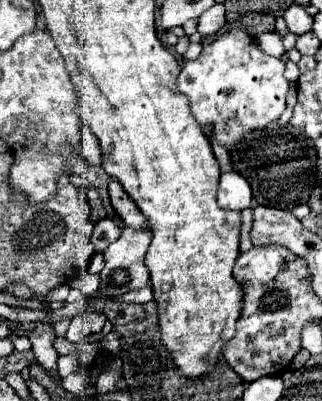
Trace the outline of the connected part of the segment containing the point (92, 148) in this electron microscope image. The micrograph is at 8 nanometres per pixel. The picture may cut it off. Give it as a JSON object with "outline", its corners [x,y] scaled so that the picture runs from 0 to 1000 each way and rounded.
{"outline":[[[273,319],[255,324],[255,394],[280,414],[311,414],[311,404],[317,404],[317,374],[311,374],[304,344]]]}

